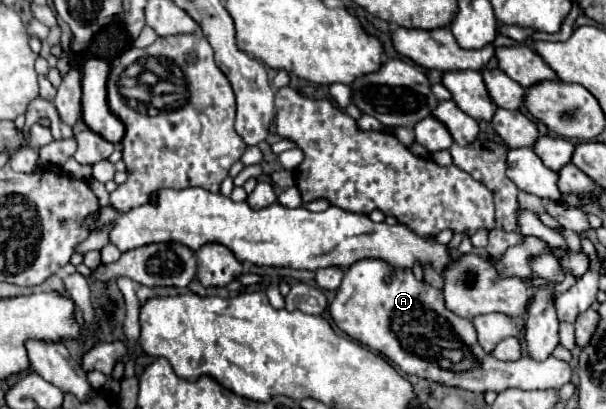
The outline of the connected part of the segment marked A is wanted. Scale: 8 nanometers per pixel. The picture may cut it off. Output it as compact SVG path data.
M360 259L354 265L350 265L344 273L342 285L336 291L336 297L332 301L332 321L340 331L344 331L348 337L360 341L362 345L378 351L388 361L392 361L396 367L400 367L406 375L418 375L426 381L458 387L464 391L504 391L504 389L560 389L564 383L570 381L572 369L566 361L560 361L556 357L548 357L546 361L534 361L532 357L522 357L518 361L498 361L490 353L484 353L482 347L476 341L476 329L470 319L458 317L456 313L448 311L444 305L444 297L438 289L432 285L418 281L410 269L394 269L384 259Z

